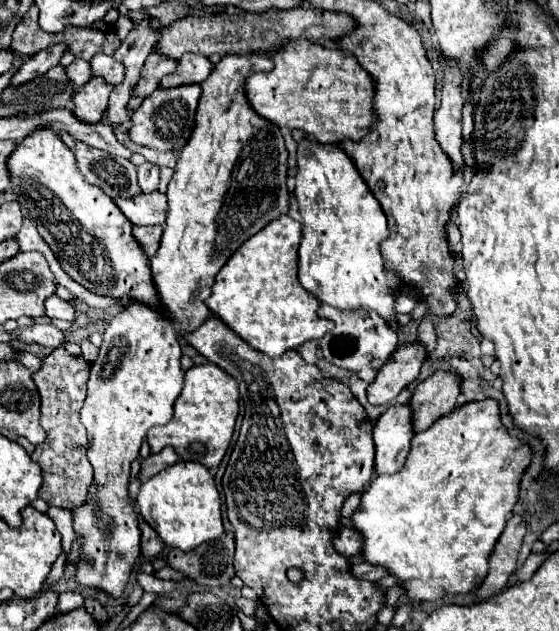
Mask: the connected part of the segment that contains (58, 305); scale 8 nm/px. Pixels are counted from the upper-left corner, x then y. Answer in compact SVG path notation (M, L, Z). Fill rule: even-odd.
M50 296L44 306L46 306L48 318L60 318L60 320L68 320L68 322L74 320L74 306L58 296Z

